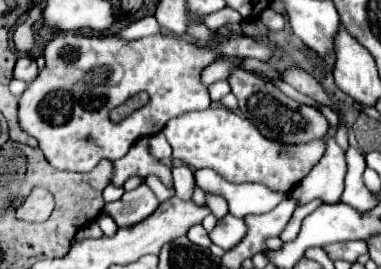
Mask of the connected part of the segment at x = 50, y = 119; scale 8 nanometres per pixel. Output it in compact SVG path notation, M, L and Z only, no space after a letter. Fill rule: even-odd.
M58 33L44 49L44 69L20 97L20 125L28 135L38 139L52 167L88 173L100 161L96 143L102 141L102 159L116 161L124 157L138 139L160 133L170 119L186 111L208 109L210 95L200 75L220 57L270 61L272 49L264 41L242 33L218 37L210 47L198 47L172 33L156 33L138 41L124 41L118 35L84 37ZM138 91L146 91L150 103L128 119L112 123L108 113Z

